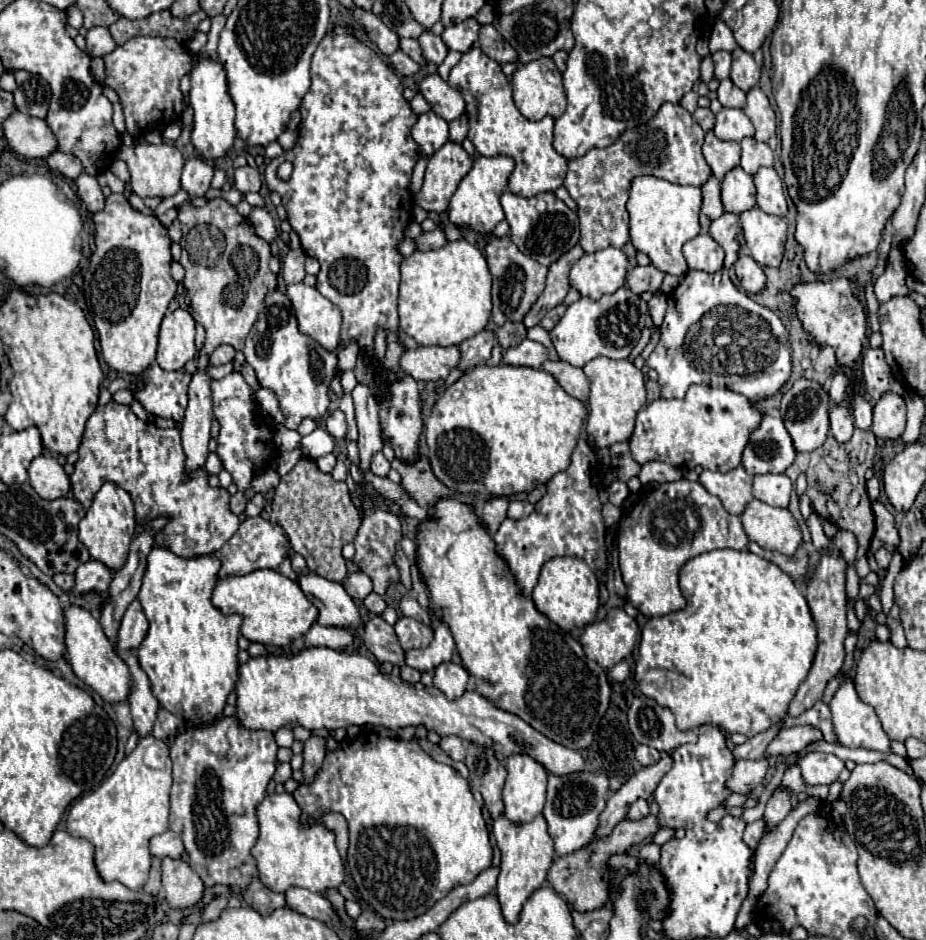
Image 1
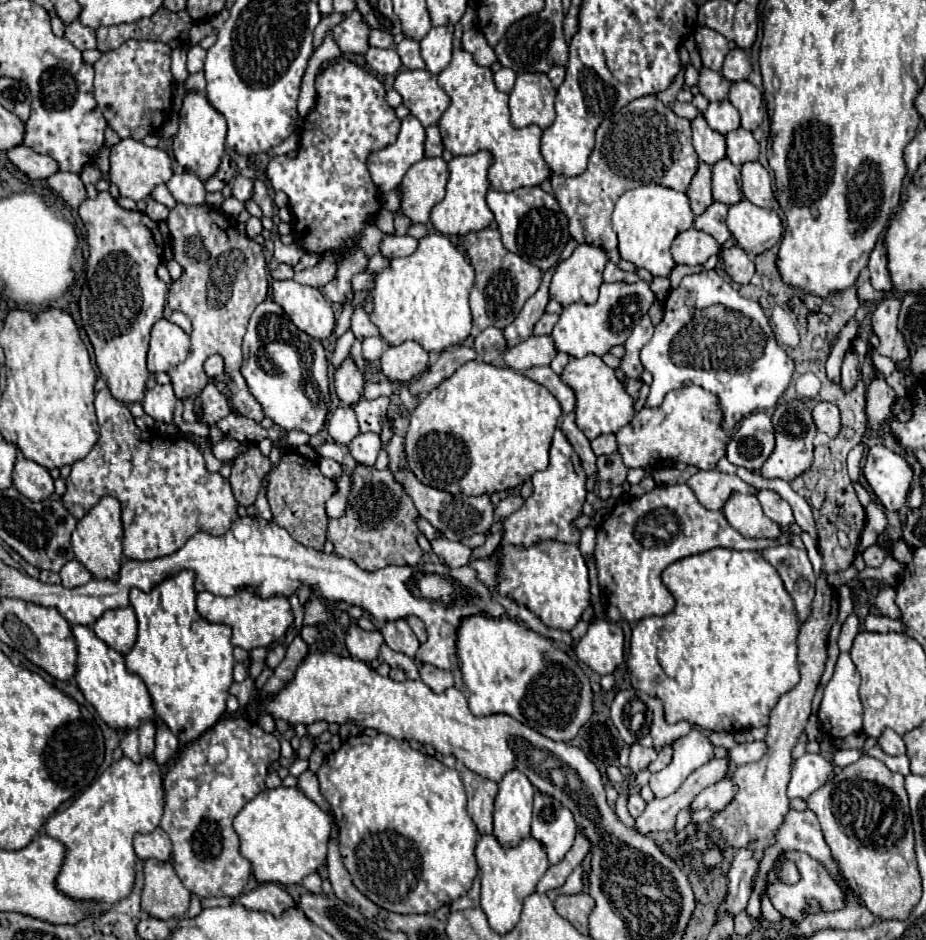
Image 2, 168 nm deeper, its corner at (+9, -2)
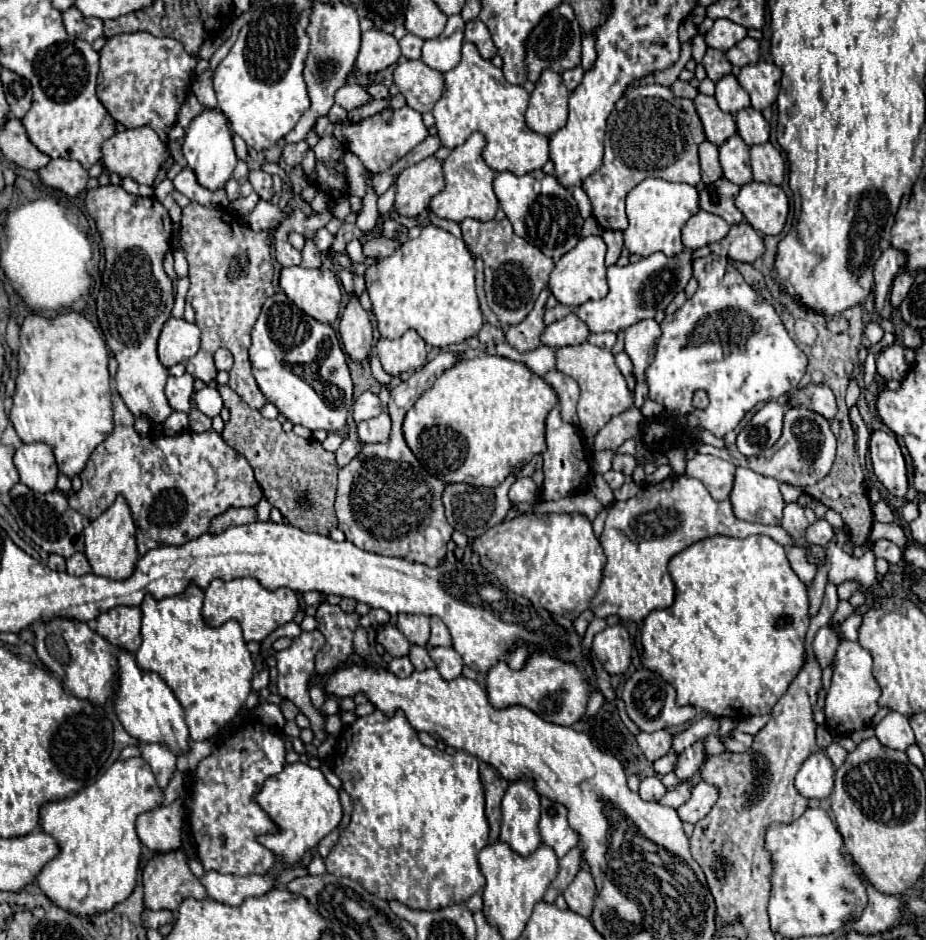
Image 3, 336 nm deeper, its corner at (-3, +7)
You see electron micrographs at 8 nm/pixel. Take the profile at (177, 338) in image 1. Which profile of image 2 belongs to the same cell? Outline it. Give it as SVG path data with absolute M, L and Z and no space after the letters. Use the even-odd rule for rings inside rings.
M161 318L151 330L147 368L151 374L169 372L189 354L189 336L169 320Z

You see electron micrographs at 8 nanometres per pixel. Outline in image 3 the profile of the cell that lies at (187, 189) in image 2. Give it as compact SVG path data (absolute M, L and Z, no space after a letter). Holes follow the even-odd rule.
M185 167L175 179L173 179L173 185L177 191L181 191L183 195L187 195L191 201L197 201L201 205L213 205L213 207L229 207L229 199L227 199L227 193L225 189L217 189L217 191L211 191L207 187L203 187L195 173Z

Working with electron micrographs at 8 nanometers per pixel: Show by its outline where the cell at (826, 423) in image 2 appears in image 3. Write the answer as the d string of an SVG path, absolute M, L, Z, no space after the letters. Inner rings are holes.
M807 385L805 389L801 389L799 393L795 393L789 401L791 405L803 405L809 407L813 411L817 411L819 415L823 415L827 421L831 421L837 415L837 403L835 403L835 395L829 387L825 385Z

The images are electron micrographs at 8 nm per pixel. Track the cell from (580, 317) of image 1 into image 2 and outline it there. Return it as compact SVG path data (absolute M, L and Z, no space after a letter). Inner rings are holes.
M637 280L633 284L627 282L603 282L599 288L599 297L593 306L587 304L571 304L563 308L559 322L553 328L553 340L559 352L565 352L573 358L583 358L587 354L603 356L611 346L623 344L631 334L635 322L649 312L655 302L655 292L651 290L651 282Z

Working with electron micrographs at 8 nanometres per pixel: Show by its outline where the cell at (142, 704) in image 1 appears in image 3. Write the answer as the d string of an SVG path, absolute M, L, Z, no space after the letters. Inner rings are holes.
M147 743L147 745L141 745L141 757L153 769L159 787L165 789L175 769L175 755L171 753L171 749L163 743Z

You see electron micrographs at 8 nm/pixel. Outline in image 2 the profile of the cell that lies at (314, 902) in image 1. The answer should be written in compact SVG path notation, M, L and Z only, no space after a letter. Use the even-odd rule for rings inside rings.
M257 884L253 890L241 894L235 902L249 910L271 910L273 916L281 916L283 910L295 906L293 896L289 896L279 884Z

